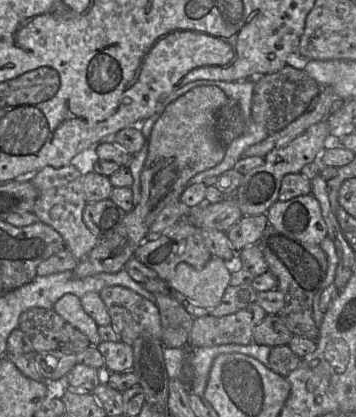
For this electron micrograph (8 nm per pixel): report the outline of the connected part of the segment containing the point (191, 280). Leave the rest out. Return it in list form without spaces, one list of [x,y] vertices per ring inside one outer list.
[[[212,257],[201,269],[195,269],[186,263],[179,263],[173,277],[167,282],[179,294],[185,296],[198,307],[215,309],[221,302],[226,289],[230,286],[233,264],[221,258]]]

